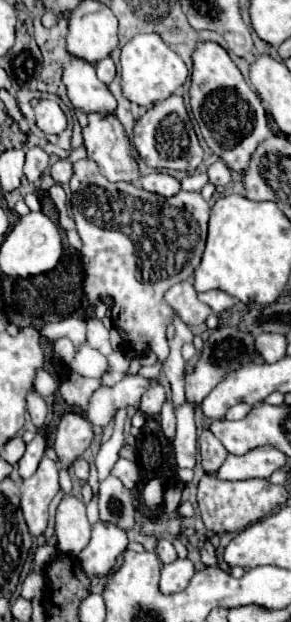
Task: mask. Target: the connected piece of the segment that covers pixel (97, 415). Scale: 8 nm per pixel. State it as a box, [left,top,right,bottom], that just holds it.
[87,376,159,426]

